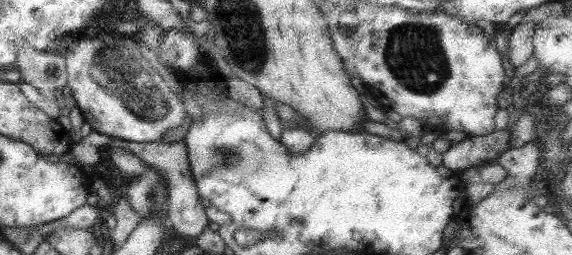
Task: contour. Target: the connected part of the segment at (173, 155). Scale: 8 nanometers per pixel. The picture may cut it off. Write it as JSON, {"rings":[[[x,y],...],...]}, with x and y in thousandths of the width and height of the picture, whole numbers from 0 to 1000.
{"rings":[[[283,537],[269,557],[240,561],[224,549],[196,545],[187,580],[196,576],[220,584],[231,608],[245,620],[252,643],[276,663],[280,686],[290,702],[294,776],[287,792],[287,827],[290,827],[292,859],[297,871],[297,906],[308,906],[323,929],[341,933],[364,894],[365,863],[360,847],[360,796],[357,796],[344,753],[322,549],[290,557],[287,537]]]}

